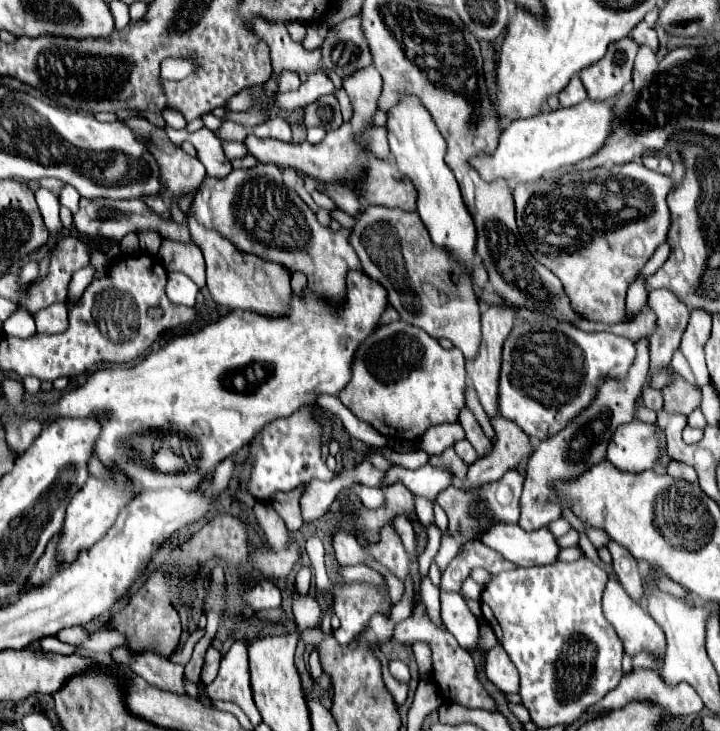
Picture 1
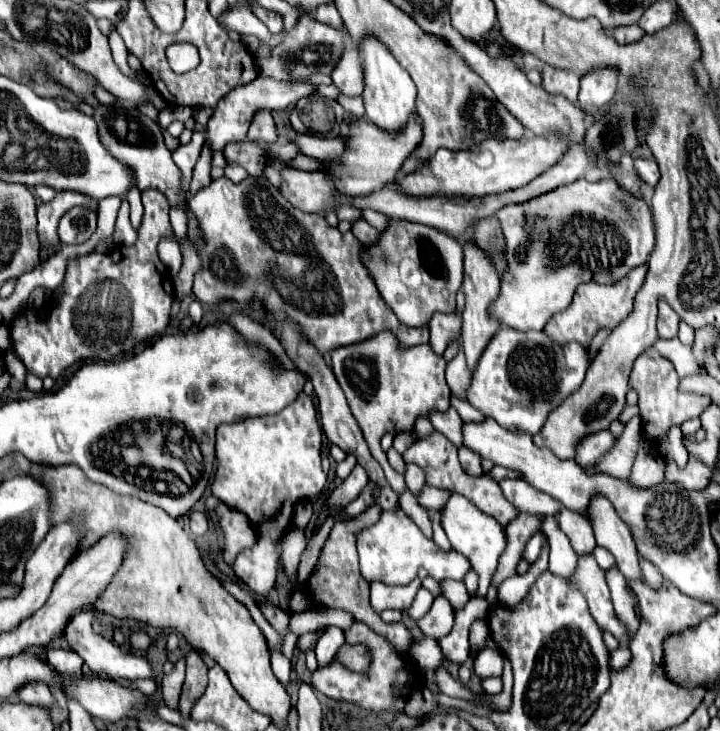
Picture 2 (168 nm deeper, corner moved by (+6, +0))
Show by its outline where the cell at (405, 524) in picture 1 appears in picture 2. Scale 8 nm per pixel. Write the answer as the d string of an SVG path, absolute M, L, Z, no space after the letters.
M344 643L336 655L334 655L334 661L339 661L350 671L358 671L358 673L366 673L372 659L370 659L370 649L368 645L364 643Z

